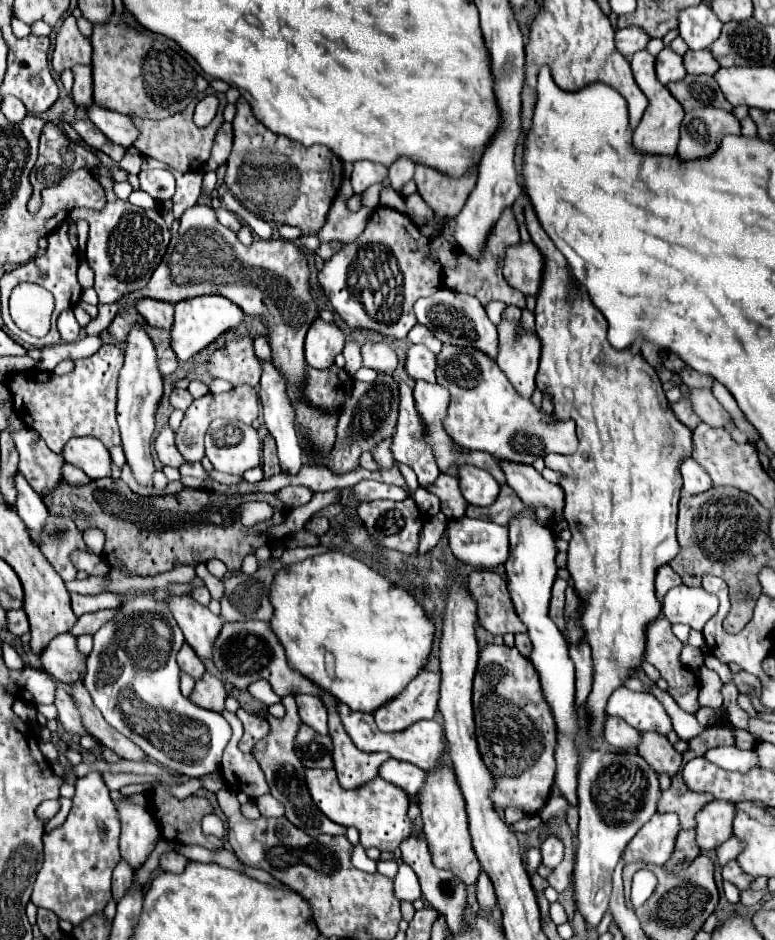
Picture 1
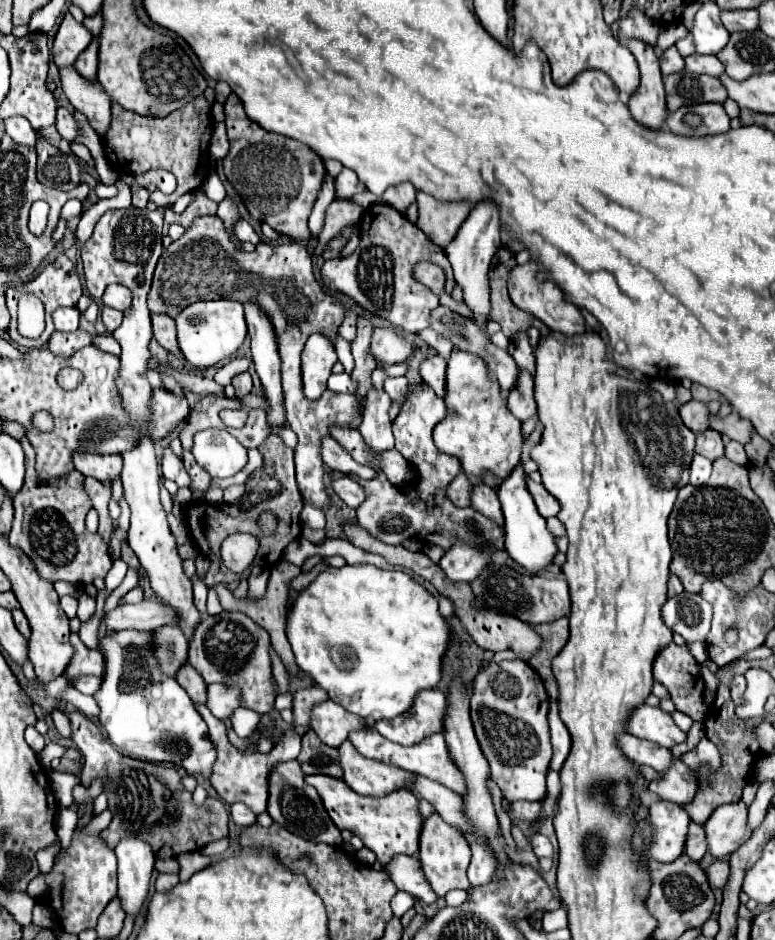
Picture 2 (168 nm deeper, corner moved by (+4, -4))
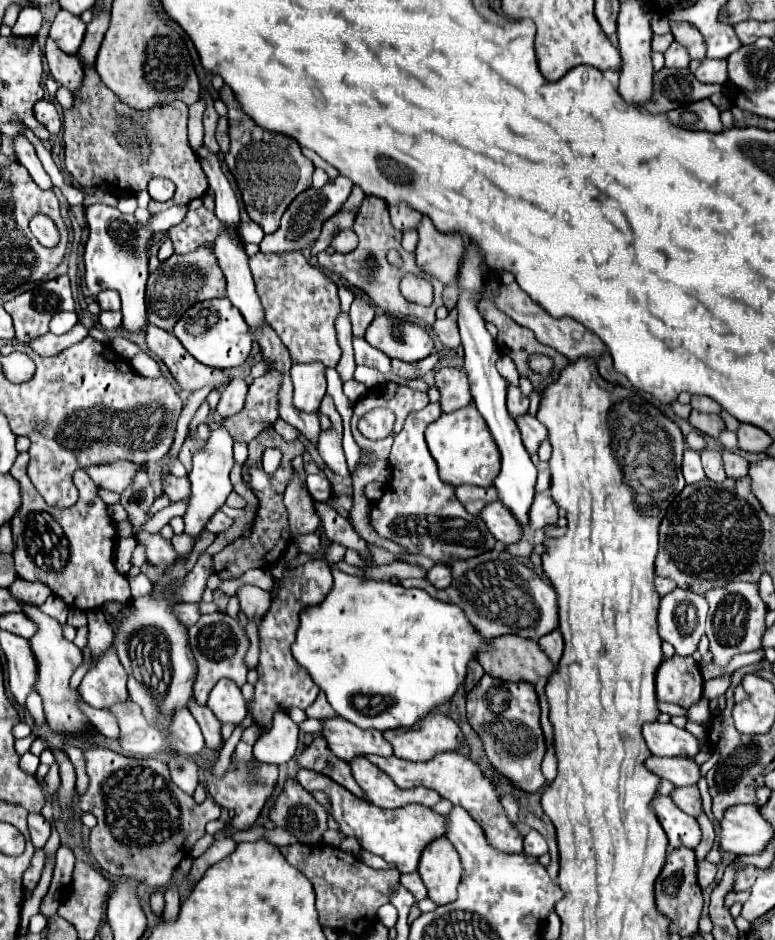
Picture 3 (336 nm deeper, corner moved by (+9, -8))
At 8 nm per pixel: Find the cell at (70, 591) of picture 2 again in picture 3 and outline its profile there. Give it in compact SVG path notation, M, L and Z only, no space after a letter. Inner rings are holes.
M18 578L12 586L10 592L14 594L14 598L18 598L18 602L28 604L28 606L42 606L42 602L52 594L50 588L42 582L28 582Z

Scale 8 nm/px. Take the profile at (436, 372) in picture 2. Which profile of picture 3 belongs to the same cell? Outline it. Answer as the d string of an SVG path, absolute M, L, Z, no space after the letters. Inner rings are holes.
M440 368L434 378L436 388L440 390L440 404L444 412L452 412L470 404L470 392L464 370Z

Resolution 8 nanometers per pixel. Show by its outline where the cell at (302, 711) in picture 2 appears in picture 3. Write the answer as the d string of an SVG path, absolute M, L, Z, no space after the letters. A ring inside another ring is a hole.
M324 692L318 694L316 702L306 710L306 714L308 714L308 718L334 718L334 716L338 716L338 714L332 710L332 706L328 704Z

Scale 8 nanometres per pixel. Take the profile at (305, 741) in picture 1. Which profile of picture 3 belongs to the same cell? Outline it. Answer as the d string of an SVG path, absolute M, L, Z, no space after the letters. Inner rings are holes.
M322 736L320 738L314 738L314 742L298 756L298 762L300 762L302 768L310 768L314 772L326 774L334 782L338 782L340 786L344 786L346 790L350 790L354 796L368 800L366 794L364 794L364 790L352 778L350 764L348 762L342 762L338 756L334 756L332 750L328 748L328 742Z

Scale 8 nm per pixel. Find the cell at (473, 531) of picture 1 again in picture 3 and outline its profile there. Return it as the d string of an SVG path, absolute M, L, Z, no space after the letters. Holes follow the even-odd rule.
M444 564L442 566L432 566L426 574L426 580L438 590L450 586L450 566L444 566Z

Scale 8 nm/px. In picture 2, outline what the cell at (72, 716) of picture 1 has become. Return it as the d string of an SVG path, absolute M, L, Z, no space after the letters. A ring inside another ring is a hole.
M79 710L69 712L69 722L71 740L83 756L83 784L89 786L95 778L105 782L105 794L109 796L113 822L101 832L101 836L111 848L115 848L117 842L129 832L147 840L157 858L175 858L183 852L197 852L209 842L227 836L229 810L227 804L223 804L219 798L209 796L203 806L197 806L191 798L191 792L183 790L179 784L179 774L173 766L151 764L117 752L103 738L101 728Z

